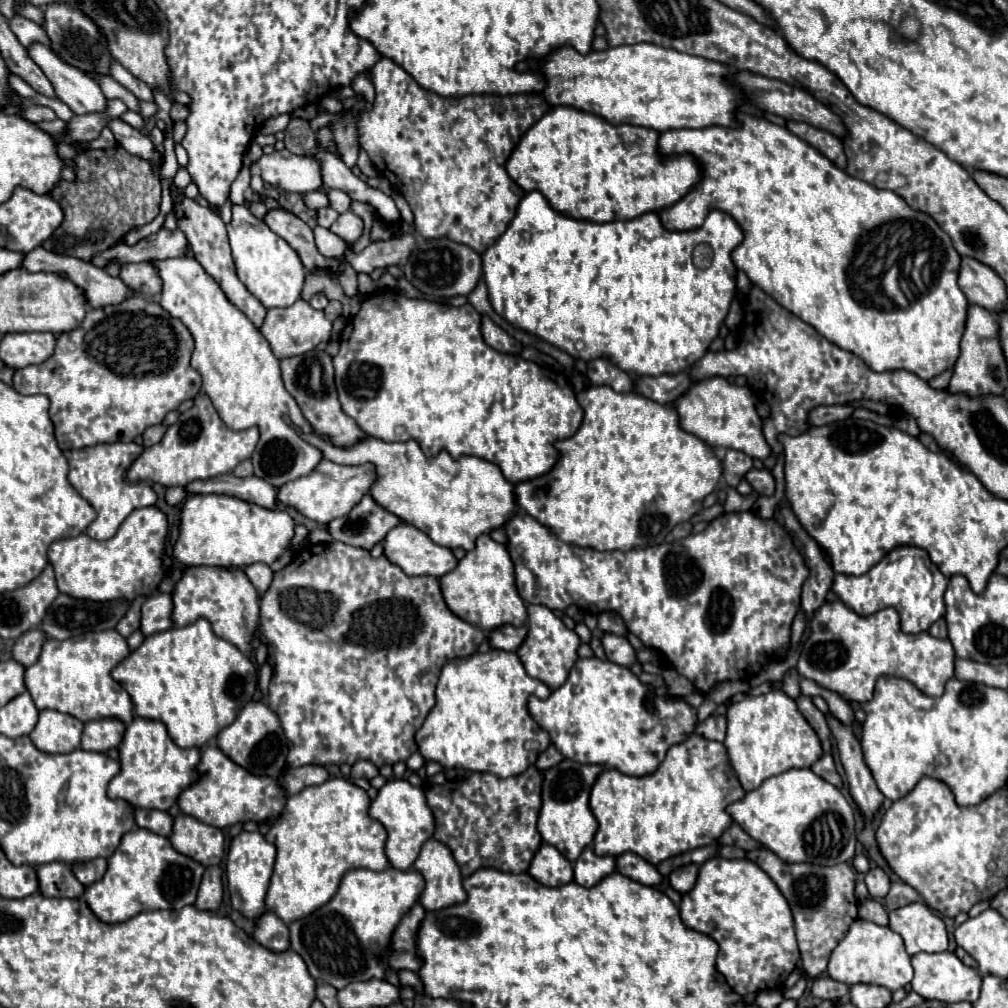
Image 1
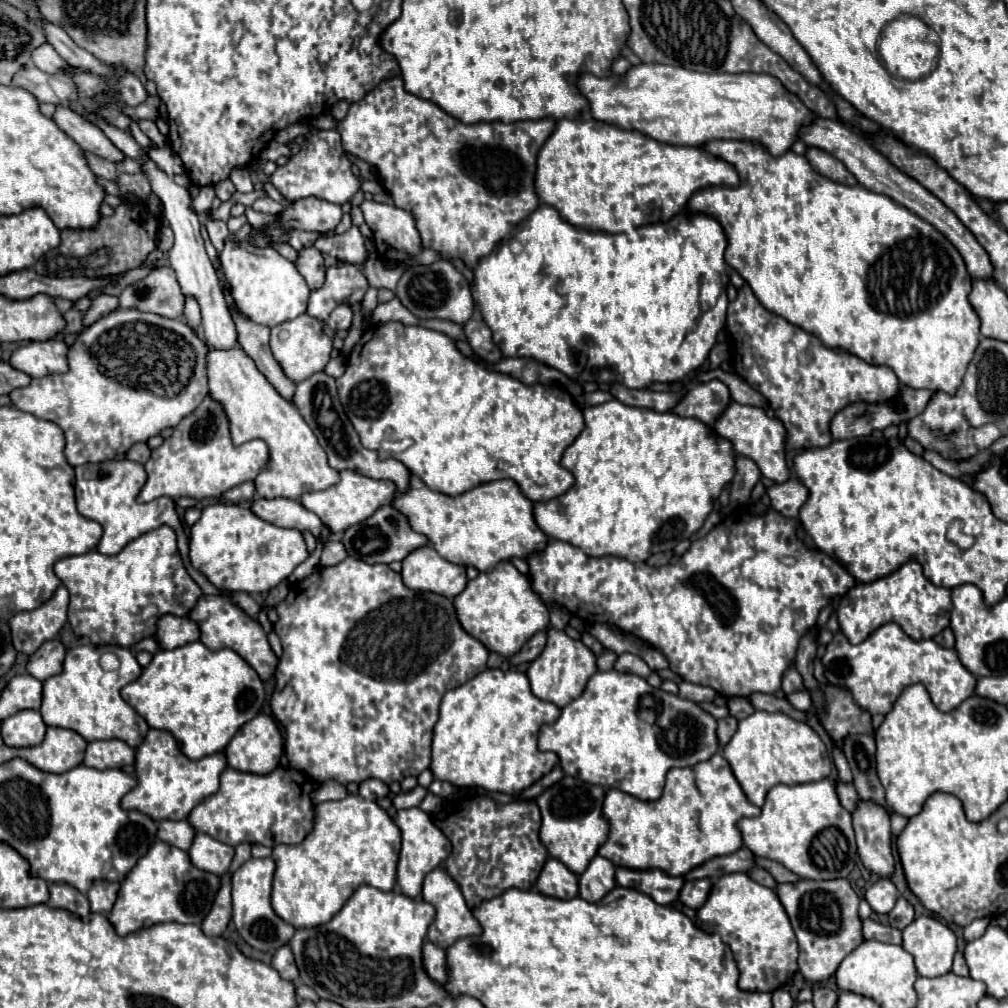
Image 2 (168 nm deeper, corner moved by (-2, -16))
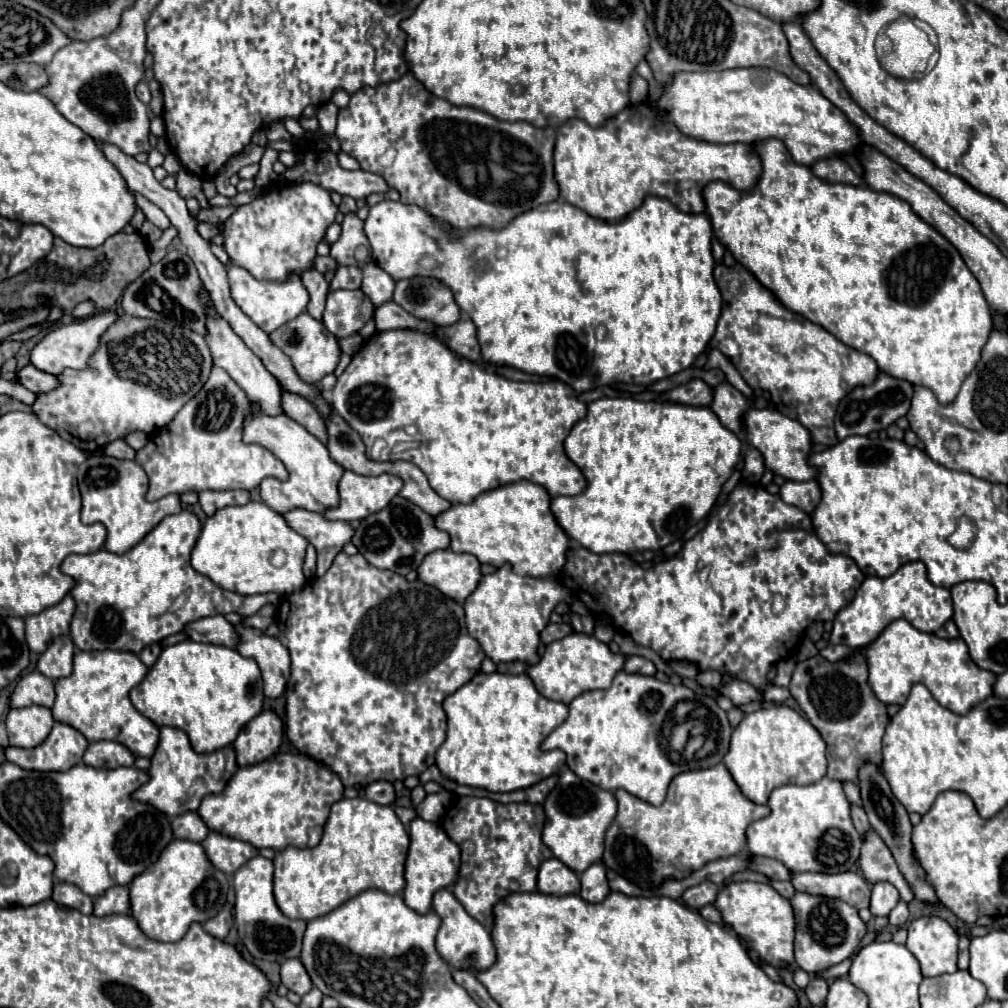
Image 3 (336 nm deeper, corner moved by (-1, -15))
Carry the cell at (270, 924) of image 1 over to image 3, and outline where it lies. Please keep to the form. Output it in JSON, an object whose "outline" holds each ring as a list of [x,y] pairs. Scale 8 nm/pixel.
{"outline":[[[286,959],[280,965],[280,977],[282,977],[282,983],[298,995],[306,995],[312,989],[312,981],[308,979],[308,973],[304,971],[304,965],[300,963],[300,959]]]}

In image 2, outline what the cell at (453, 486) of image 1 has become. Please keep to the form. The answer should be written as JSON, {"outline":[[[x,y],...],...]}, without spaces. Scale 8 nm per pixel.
{"outline":[[[411,476],[411,486],[407,494],[397,494],[393,500],[393,506],[401,510],[415,532],[425,534],[433,548],[449,562],[463,564],[463,566],[475,566],[481,572],[493,570],[499,562],[509,562],[511,558],[527,560],[529,556],[543,552],[549,538],[543,534],[543,530],[537,526],[533,518],[533,502],[521,492],[519,484],[515,480],[495,480],[481,484],[461,496],[447,496],[441,492],[431,492],[417,476]]]}

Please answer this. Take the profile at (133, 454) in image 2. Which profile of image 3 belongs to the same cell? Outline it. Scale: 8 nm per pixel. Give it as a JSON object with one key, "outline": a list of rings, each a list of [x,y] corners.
{"outline":[[[116,439],[116,443],[104,447],[104,453],[116,459],[136,459],[136,451],[124,439]]]}

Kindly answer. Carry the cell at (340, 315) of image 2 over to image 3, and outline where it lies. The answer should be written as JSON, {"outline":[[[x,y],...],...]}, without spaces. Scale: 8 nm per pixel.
{"outline":[[[334,291],[328,295],[324,311],[324,327],[336,337],[348,337],[358,333],[362,325],[372,317],[372,301],[358,291]]]}

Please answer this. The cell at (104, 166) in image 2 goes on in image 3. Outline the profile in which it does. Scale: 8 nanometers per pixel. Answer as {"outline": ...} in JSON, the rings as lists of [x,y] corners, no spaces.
{"outline":[[[130,191],[132,195],[134,195],[134,199],[136,199],[136,205],[144,211],[144,215],[146,215],[146,219],[150,219],[156,227],[160,227],[162,231],[164,229],[168,229],[170,227],[170,219],[154,205],[154,203],[150,203],[148,199],[144,199],[140,193],[134,193],[134,191]]]}

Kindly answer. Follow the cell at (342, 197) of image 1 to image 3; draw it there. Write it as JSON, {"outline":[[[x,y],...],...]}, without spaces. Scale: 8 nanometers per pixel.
{"outline":[[[314,183],[274,185],[252,203],[238,207],[238,211],[224,223],[224,249],[230,259],[248,269],[256,279],[286,279],[290,273],[300,273],[312,267],[316,245],[326,229],[334,223],[338,207],[326,189]]]}

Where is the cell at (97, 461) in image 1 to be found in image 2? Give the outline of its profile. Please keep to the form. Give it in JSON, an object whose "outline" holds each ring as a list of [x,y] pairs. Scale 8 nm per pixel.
{"outline":[[[117,458],[117,460],[107,460],[107,462],[99,462],[99,464],[81,464],[75,468],[75,496],[77,496],[77,510],[89,518],[95,520],[103,526],[103,538],[97,546],[97,550],[101,554],[117,554],[125,548],[125,544],[129,544],[131,540],[135,540],[137,536],[151,532],[163,524],[171,526],[177,534],[177,546],[179,553],[187,568],[189,575],[197,582],[199,587],[206,595],[226,595],[231,596],[234,604],[238,605],[246,614],[256,619],[261,606],[246,592],[234,592],[218,590],[211,584],[207,578],[198,570],[193,568],[189,560],[189,538],[184,532],[183,523],[177,516],[175,510],[175,502],[165,496],[165,498],[157,498],[153,502],[147,504],[139,504],[137,502],[137,494],[141,492],[141,488],[145,486],[147,474],[145,468],[137,462],[131,462],[127,458]]]}

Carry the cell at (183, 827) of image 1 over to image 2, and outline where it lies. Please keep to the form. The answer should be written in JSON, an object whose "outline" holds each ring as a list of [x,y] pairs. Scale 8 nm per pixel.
{"outline":[[[197,832],[193,846],[189,848],[191,862],[197,868],[201,868],[205,872],[213,872],[217,876],[223,876],[229,870],[233,854],[235,854],[233,846],[223,844],[203,832]]]}

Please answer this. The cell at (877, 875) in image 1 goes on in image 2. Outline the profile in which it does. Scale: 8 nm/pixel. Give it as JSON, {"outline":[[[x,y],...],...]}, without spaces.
{"outline":[[[879,878],[865,890],[865,900],[877,914],[889,914],[897,902],[897,888],[889,878]]]}

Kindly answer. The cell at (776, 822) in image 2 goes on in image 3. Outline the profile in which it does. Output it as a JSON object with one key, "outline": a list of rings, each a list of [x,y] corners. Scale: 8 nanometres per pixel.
{"outline":[[[830,777],[820,779],[812,785],[782,785],[770,793],[768,799],[770,815],[748,825],[746,839],[748,851],[754,855],[764,855],[778,859],[790,871],[818,871],[818,873],[844,873],[856,867],[860,855],[860,833],[854,829],[850,819],[850,803],[842,791],[842,783]]]}

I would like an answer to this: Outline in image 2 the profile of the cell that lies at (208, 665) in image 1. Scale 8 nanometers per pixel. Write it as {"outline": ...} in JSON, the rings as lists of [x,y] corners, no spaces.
{"outline":[[[201,642],[159,650],[143,674],[121,690],[121,696],[151,728],[171,732],[191,760],[221,752],[235,732],[259,714],[265,700],[261,678],[237,652],[209,650]]]}

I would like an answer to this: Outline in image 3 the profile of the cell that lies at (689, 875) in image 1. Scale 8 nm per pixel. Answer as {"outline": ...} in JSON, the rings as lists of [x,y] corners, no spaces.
{"outline":[[[702,881],[702,883],[698,883],[698,885],[690,887],[690,889],[686,889],[684,895],[682,895],[682,899],[684,899],[684,903],[686,903],[688,907],[700,909],[700,907],[704,907],[704,905],[714,903],[716,893],[718,893],[718,887],[716,887],[714,883]]]}

